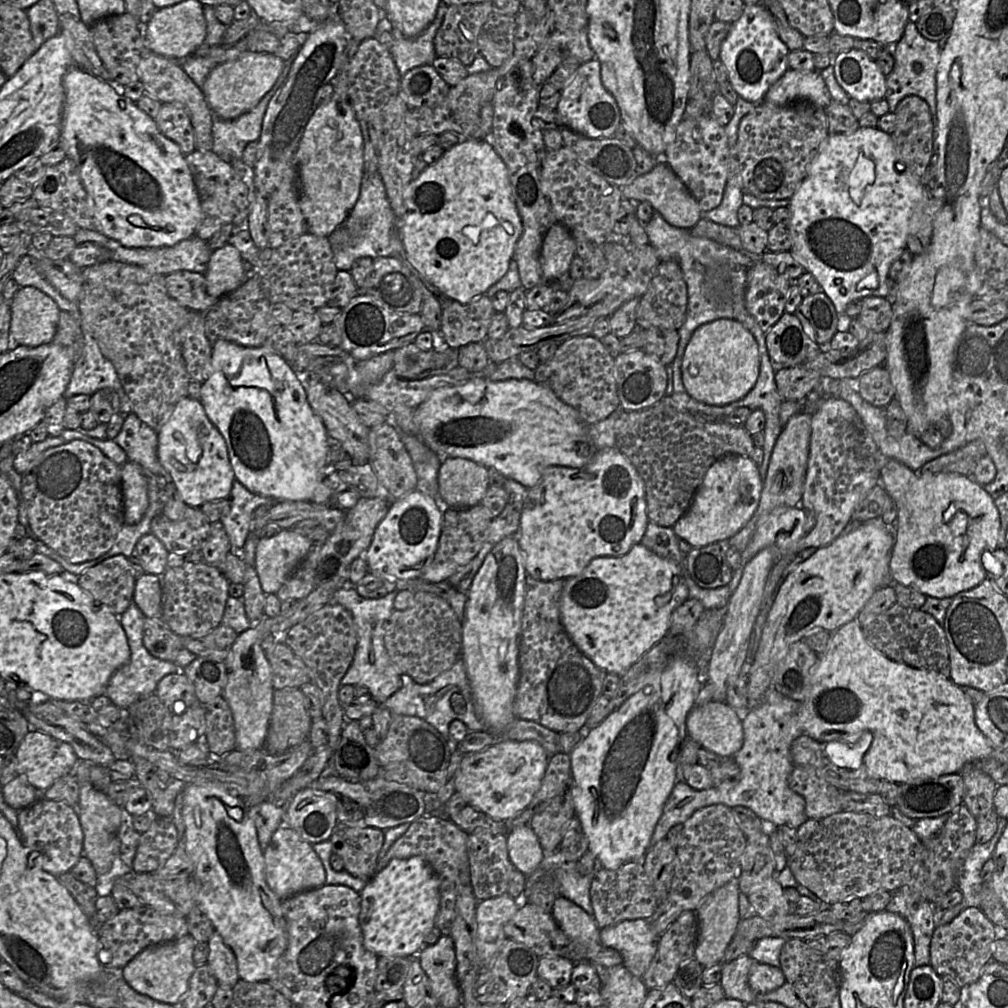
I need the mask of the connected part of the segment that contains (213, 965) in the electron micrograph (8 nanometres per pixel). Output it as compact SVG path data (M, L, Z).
M216 931L207 943L209 947L207 964L218 984L234 988L240 980L235 953Z

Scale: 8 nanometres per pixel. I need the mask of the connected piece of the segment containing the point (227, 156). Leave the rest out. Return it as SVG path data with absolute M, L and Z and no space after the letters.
M292 56L287 61L284 61L283 71L276 83L250 111L233 120L224 120L212 111L212 135L214 141L212 151L222 160L228 163L233 159L241 160L245 147L250 142L259 139L267 106L287 79L295 57Z

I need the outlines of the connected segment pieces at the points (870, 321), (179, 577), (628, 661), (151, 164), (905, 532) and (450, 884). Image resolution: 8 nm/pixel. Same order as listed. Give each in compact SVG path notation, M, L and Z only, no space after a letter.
M869 296L860 300L861 312L856 318L871 333L886 332L892 319L892 305L886 298Z
M186 562L180 567L167 567L161 576L161 618L173 633L182 637L199 638L221 624L230 582L214 565Z
M641 543L619 557L596 557L580 574L564 580L560 615L567 634L599 669L620 677L666 636L673 610L689 597L683 565L658 556Z
M74 65L63 78L64 107L61 136L58 144L65 151L67 158L72 159L79 170L83 185L88 194L91 211L97 231L108 238L118 241L127 248L162 248L173 247L179 242L196 235L197 227L201 221L202 210L200 197L194 183L191 171L179 145L166 138L158 129L156 122L148 114L140 110L137 104L125 96L112 81L104 81L88 71Z
M885 459L880 472L880 483L897 508L894 545L890 572L894 583L914 588L926 596L954 597L956 594L978 586L987 573L981 561L985 550L997 547L1000 515L994 498L971 476L957 473L915 472L894 459Z
M442 814L423 815L410 823L408 830L398 838L389 848L383 859L377 862L377 871L382 870L394 858L407 859L413 856L422 857L434 870L439 886L440 904L435 919L443 936L451 934L452 925L456 917L456 888L457 879L469 863L467 854L468 834Z

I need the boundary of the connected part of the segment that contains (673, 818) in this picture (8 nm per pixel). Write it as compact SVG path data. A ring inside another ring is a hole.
M772 685L762 701L743 720L743 746L733 755L740 767L739 781L724 781L709 789L695 790L684 781L677 780L655 826L650 847L665 839L673 826L683 825L695 811L714 804L750 808L764 823L773 823L775 826L785 824L798 829L805 823L808 819L805 799L789 786L789 777L795 767L791 758L791 744L804 734L799 719L800 705L800 702L781 694Z

